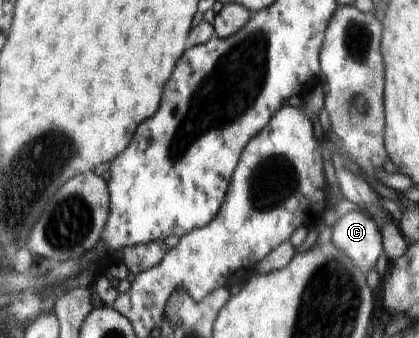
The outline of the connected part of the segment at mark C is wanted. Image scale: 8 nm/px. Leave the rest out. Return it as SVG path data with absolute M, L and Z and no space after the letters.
M345 207L340 219L331 228L332 242L346 252L346 256L360 266L364 272L370 271L383 251L380 226L366 211Z

